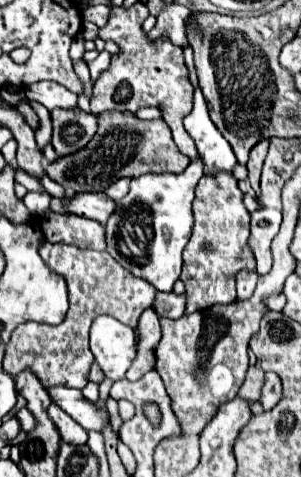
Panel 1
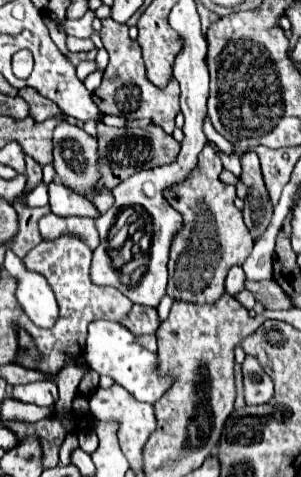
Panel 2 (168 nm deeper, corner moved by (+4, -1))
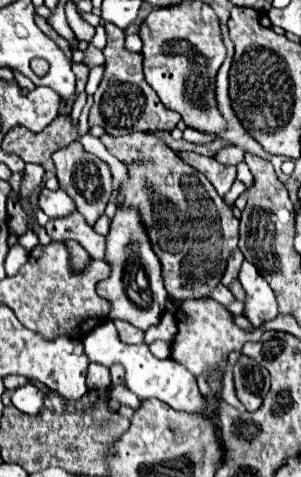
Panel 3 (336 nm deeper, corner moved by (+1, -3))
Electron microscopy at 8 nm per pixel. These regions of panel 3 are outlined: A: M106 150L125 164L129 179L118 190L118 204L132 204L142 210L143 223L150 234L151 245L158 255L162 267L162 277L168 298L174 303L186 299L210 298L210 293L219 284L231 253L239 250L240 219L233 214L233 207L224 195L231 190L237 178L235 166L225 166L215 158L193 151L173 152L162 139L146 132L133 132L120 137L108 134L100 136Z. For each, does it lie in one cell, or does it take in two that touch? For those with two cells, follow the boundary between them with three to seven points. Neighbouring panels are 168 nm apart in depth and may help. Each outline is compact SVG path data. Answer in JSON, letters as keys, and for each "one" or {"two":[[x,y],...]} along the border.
{"A":{"two":[[175,154],[199,170],[223,196]]}}

